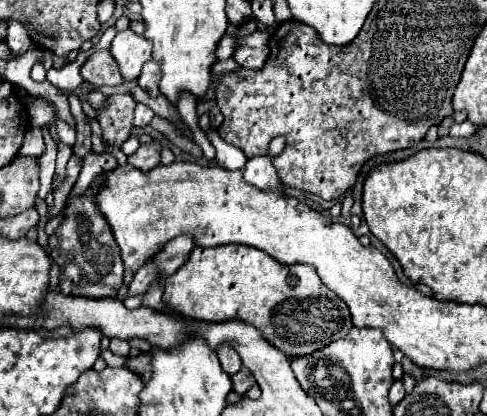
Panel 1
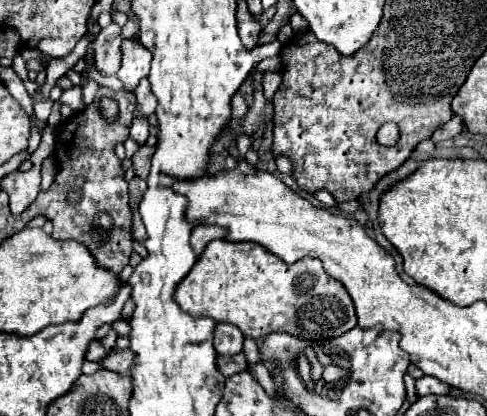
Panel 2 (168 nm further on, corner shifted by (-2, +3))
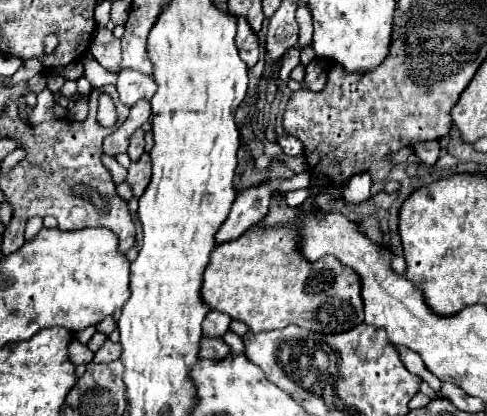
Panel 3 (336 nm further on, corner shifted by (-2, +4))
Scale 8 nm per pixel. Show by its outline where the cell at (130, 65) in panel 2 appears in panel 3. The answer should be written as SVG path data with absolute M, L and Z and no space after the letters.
M121 69L119 71L119 79L117 79L117 91L119 91L119 99L131 107L135 105L139 99L151 99L151 95L155 93L155 79L153 75L143 75L135 69Z

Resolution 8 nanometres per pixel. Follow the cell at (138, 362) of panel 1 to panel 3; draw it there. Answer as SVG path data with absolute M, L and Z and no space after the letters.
M109 339L103 343L103 347L95 353L95 363L111 363L121 357L121 343L111 343Z

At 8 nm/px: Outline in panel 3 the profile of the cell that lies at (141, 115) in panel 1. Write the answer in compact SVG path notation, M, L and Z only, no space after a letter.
M137 129L133 135L131 135L131 145L129 145L129 157L135 161L141 157L141 153L145 151L145 131L143 129Z

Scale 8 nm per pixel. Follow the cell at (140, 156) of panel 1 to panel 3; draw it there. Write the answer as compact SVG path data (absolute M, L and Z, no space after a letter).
M143 153L141 159L133 161L129 167L129 175L127 175L127 183L133 189L133 195L139 199L145 191L145 187L149 185L151 179L151 157L149 153Z

